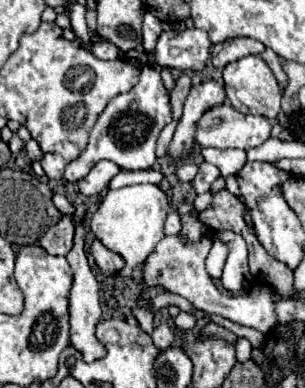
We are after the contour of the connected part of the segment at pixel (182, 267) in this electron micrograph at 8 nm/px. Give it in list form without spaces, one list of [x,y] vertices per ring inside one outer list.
[[[165,236],[155,250],[147,256],[143,262],[143,284],[145,288],[163,288],[165,292],[179,294],[187,298],[197,310],[203,310],[207,314],[221,314],[229,318],[231,322],[237,322],[247,328],[255,328],[259,332],[269,332],[275,326],[275,310],[271,292],[267,288],[253,288],[253,292],[241,296],[241,298],[229,298],[231,294],[221,294],[217,286],[213,284],[209,272],[205,270],[205,258],[211,250],[213,242],[211,238],[203,236],[197,242],[181,240],[181,236]]]

